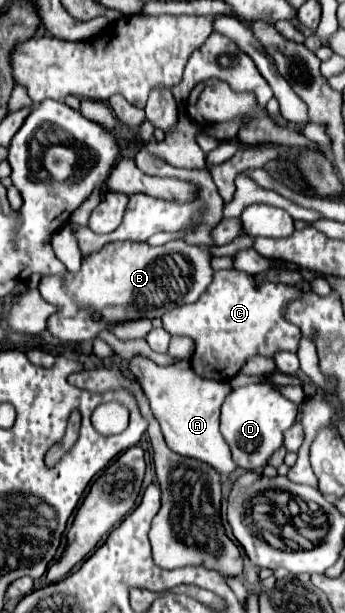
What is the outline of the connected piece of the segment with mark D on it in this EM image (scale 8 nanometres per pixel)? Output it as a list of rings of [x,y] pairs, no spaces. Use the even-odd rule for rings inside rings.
[[[258,382],[230,390],[230,394],[222,404],[222,412],[224,412],[222,434],[232,448],[234,462],[242,470],[262,474],[268,458],[282,446],[284,432],[294,424],[298,408],[294,402],[284,398],[280,390],[276,390],[274,386]]]

